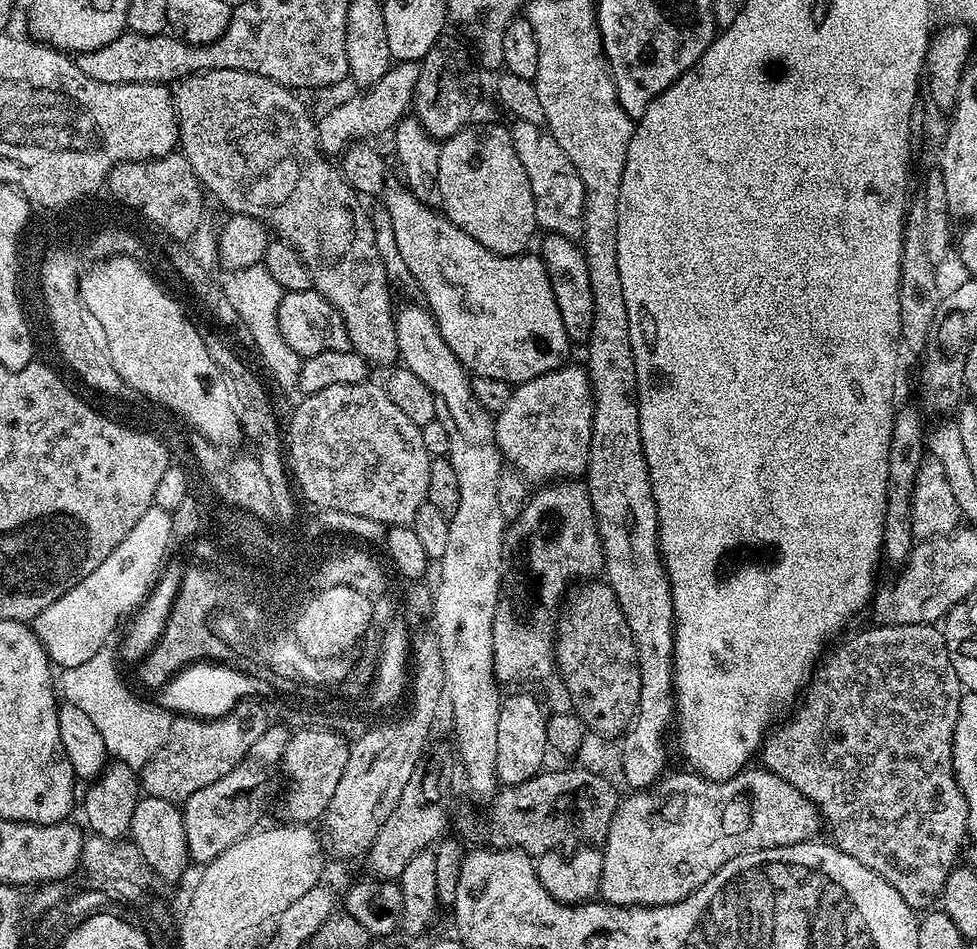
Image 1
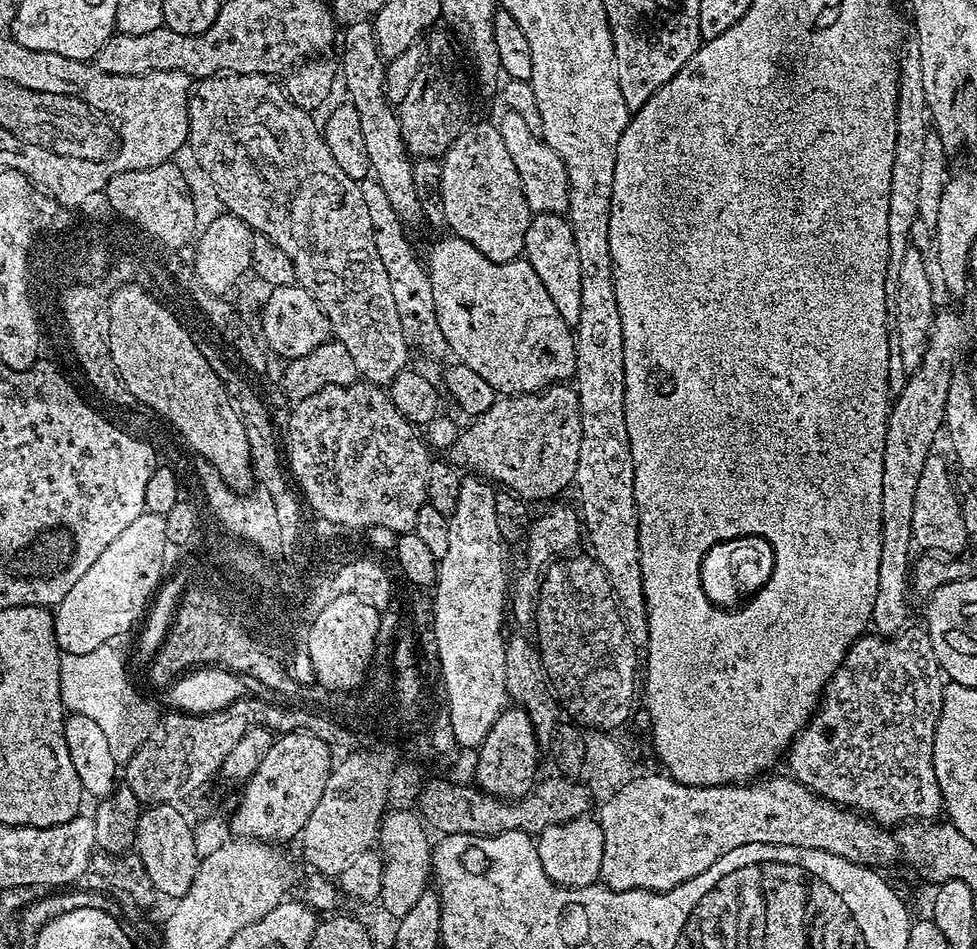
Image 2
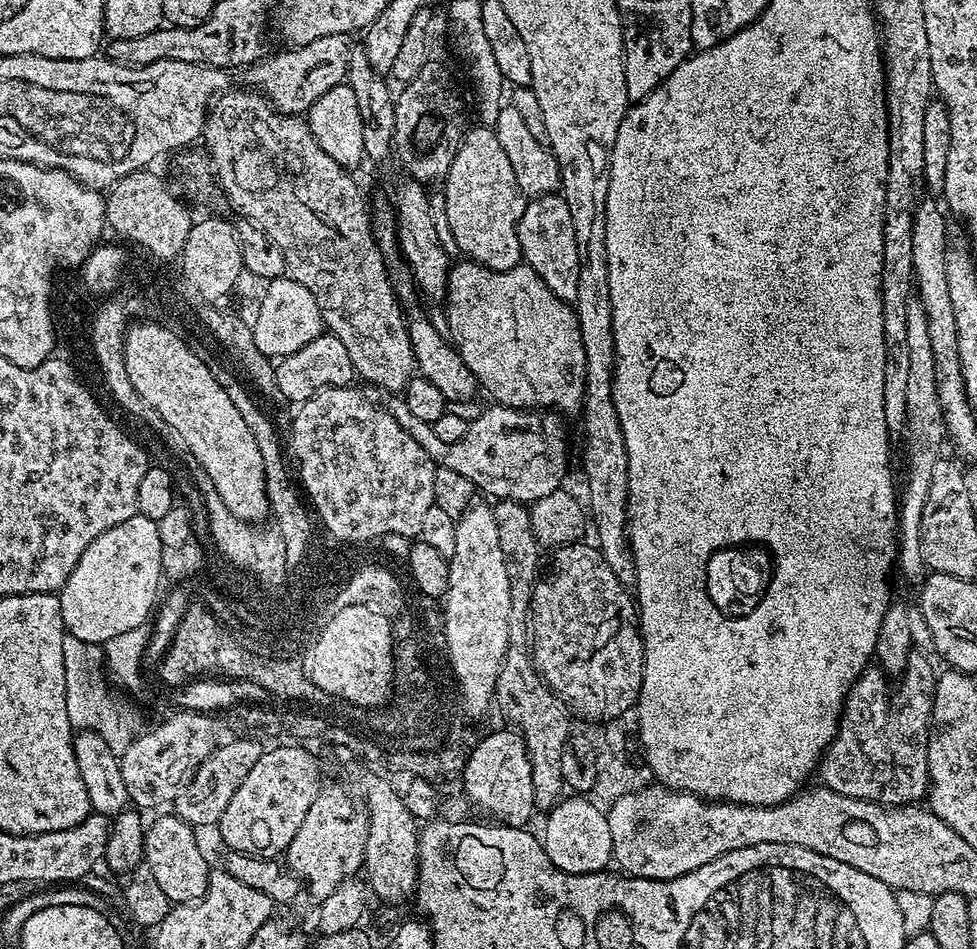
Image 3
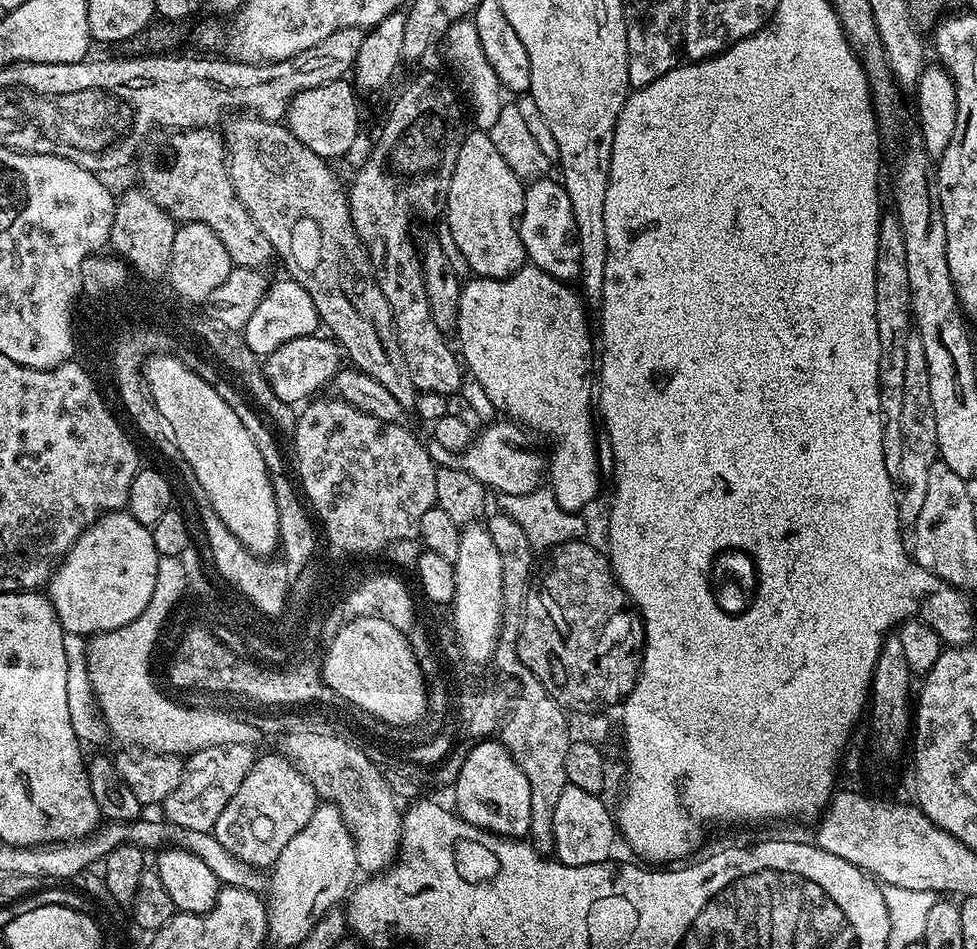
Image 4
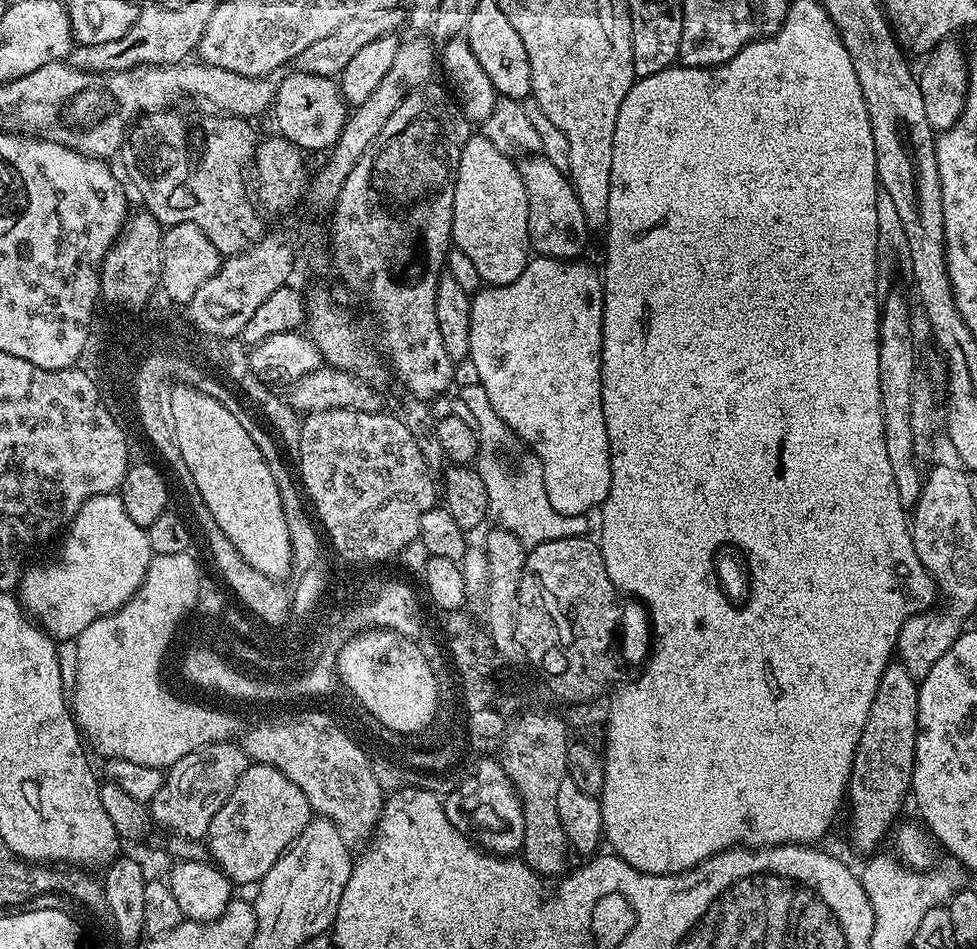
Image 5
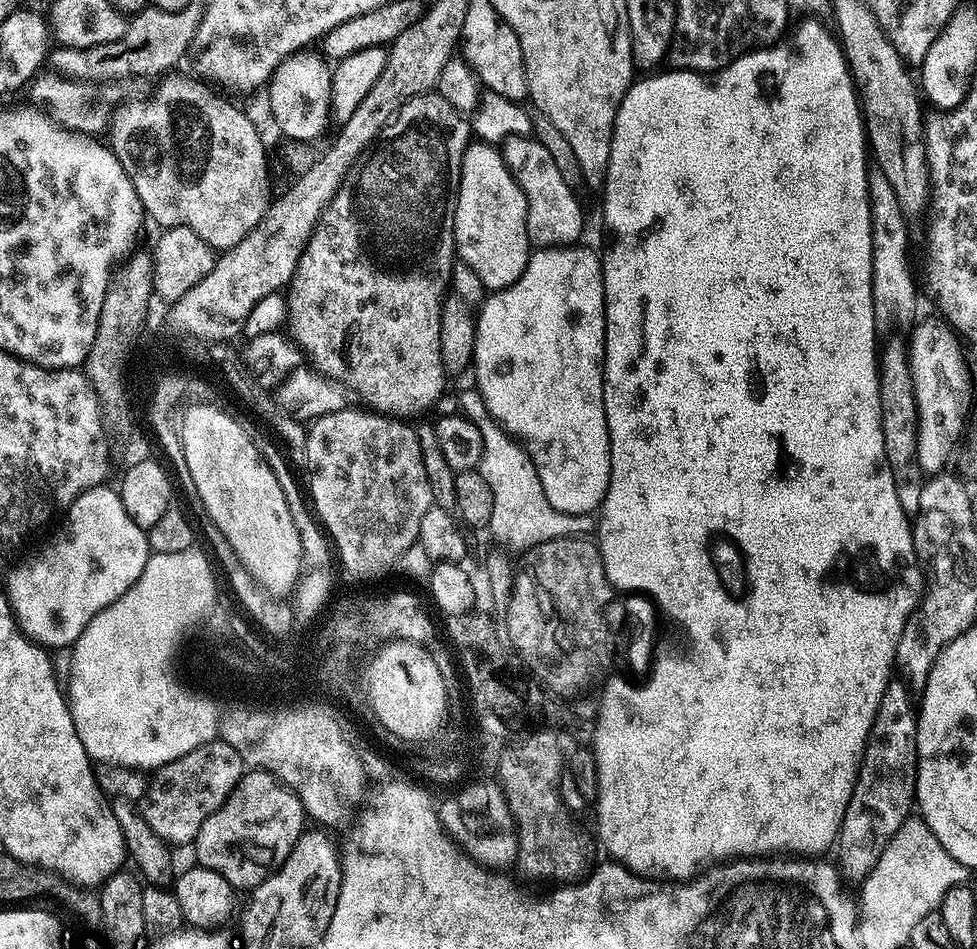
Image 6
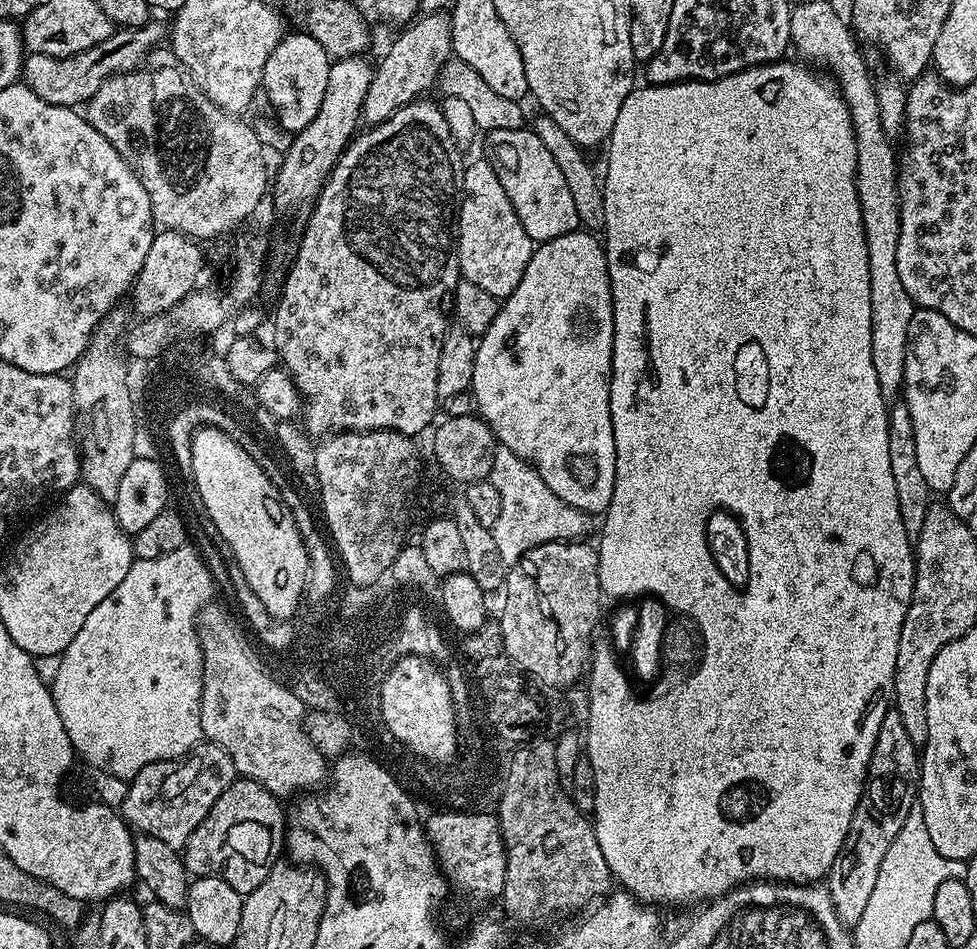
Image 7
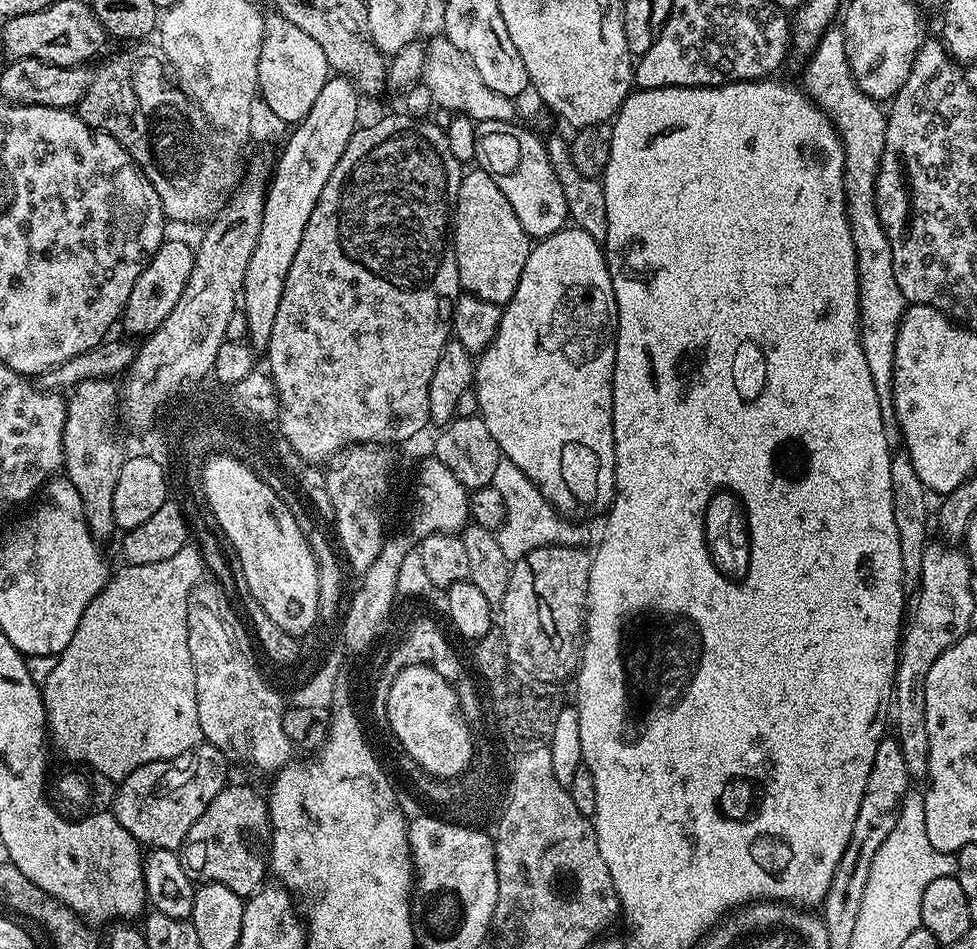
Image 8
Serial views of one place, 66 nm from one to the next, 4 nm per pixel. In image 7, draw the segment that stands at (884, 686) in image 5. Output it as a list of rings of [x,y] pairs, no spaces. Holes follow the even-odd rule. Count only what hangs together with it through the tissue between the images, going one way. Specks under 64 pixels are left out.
[[[890,710],[884,715],[882,725],[879,726],[878,738],[875,739],[874,753],[868,763],[867,778],[864,780],[863,794],[861,794],[858,806],[851,816],[850,830],[843,842],[839,861],[836,861],[826,877],[826,887],[831,904],[835,908],[835,916],[847,928],[854,928],[858,919],[870,900],[871,891],[878,880],[878,869],[883,858],[889,850],[890,843],[897,837],[902,823],[908,817],[909,811],[916,802],[919,787],[919,751],[903,725],[901,716]]]

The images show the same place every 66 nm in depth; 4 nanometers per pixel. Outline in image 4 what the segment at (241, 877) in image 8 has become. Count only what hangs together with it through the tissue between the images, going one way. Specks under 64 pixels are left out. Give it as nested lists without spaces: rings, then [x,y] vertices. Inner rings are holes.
[[[283,754],[257,755],[237,793],[226,803],[214,827],[214,835],[226,850],[255,868],[271,869],[278,854],[286,850],[286,842],[310,822],[318,797],[314,786],[305,778],[295,763]]]

